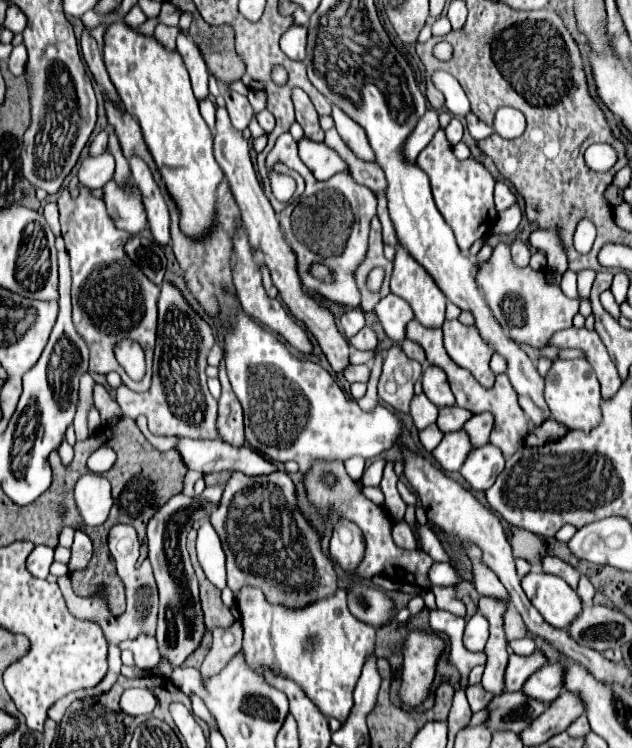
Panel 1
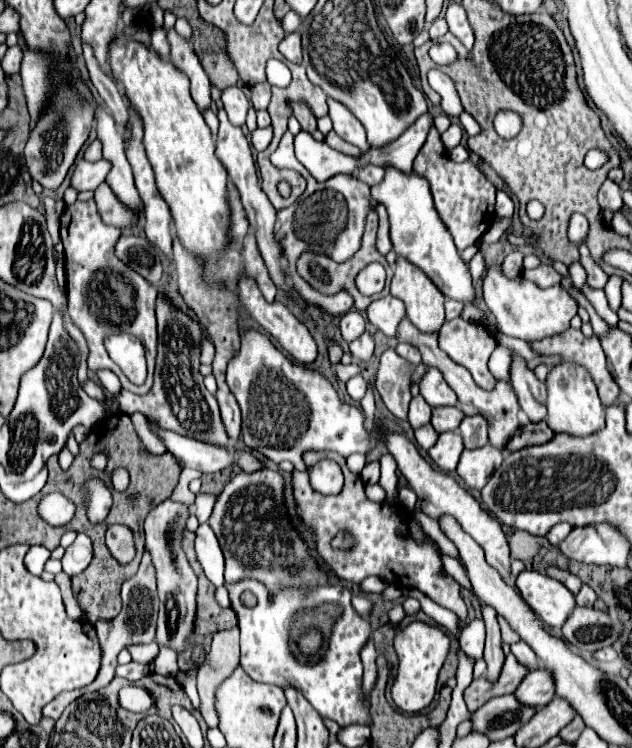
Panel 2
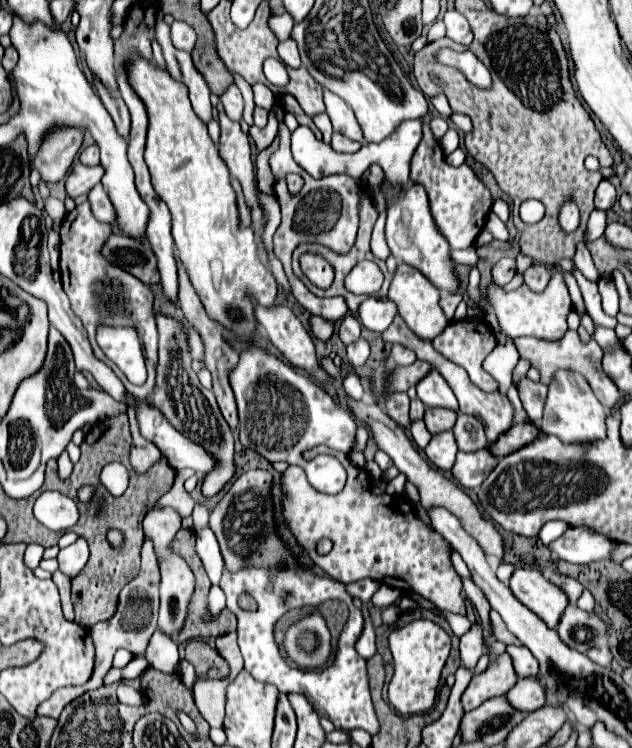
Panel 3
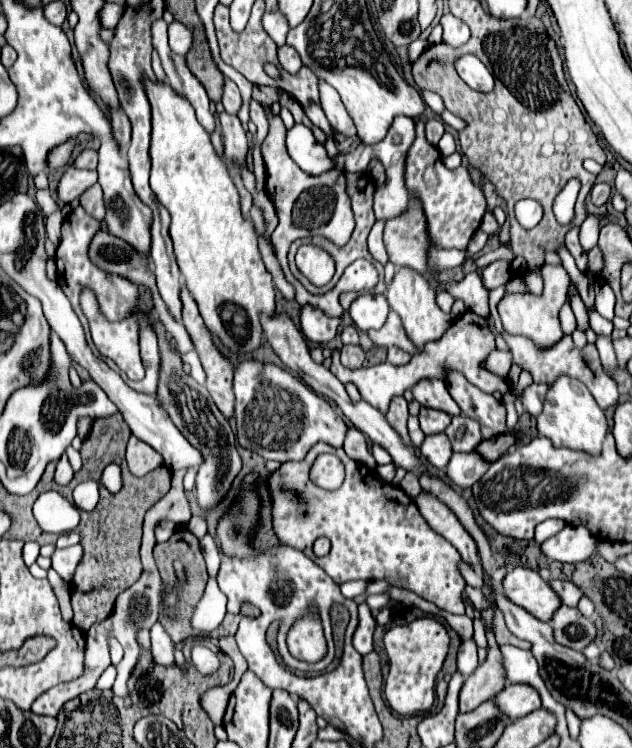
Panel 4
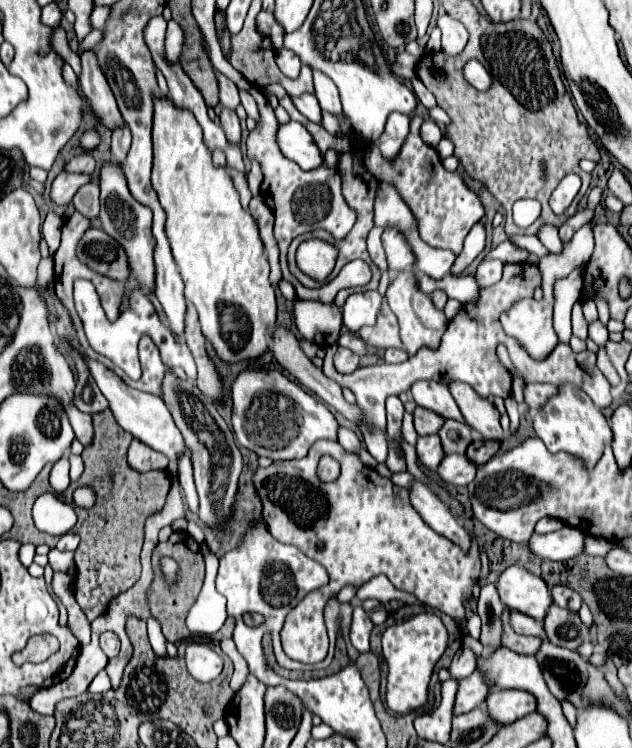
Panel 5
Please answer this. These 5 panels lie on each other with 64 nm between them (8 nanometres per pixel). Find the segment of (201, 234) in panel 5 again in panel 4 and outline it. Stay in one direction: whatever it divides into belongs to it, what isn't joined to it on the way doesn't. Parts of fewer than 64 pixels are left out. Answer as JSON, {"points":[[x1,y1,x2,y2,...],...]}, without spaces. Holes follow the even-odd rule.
{"points":[[142,78,144,82,144,92,146,92,146,98,152,106,152,140,150,140,150,162,152,162,152,172,150,172,150,186,156,194,156,198,160,200,162,206,166,206,166,210,170,212,172,216,172,224,170,224,170,238,174,242,174,254,178,258,178,266,180,266,180,272,184,276,184,282,188,286,188,290,192,292,192,296,196,298,198,302,198,308,200,308,200,314,204,316,204,322,208,324,208,328,212,330,214,336,218,336,228,348,230,352,234,354,248,354,248,352,254,352,260,342,262,342,262,326,260,326,260,314,274,314,274,282,272,282,272,276,266,272,264,268,264,262,260,258,260,250,258,250,258,238,256,238,256,232,254,232,254,226,250,220,244,220,242,214,240,214,240,202,238,202,238,190,234,188,232,184,232,178,228,174,228,168,224,164,224,160,216,154,212,142,210,142,210,136,206,132,206,128,196,120,194,112,192,112,192,106,188,104,188,100,184,96,180,96,170,84,166,82,152,82,150,78]]}

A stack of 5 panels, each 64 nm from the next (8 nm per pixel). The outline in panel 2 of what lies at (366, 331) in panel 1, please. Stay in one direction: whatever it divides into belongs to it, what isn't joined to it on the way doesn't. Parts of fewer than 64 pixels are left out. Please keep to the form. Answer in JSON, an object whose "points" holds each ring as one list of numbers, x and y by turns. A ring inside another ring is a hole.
{"points":[[362,332,356,340,350,342,350,352,354,354,356,360,366,362,372,358,374,354,374,336,370,336,368,332]]}

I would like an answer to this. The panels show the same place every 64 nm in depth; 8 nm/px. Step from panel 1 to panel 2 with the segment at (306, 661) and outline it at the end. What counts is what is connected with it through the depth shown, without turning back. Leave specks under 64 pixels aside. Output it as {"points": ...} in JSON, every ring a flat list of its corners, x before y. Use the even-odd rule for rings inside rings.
{"points":[[242,580,236,584,226,584,228,592,230,592,230,602,232,602,232,610,238,616,238,626,240,626,240,646,242,646,242,656,240,656,240,664,242,668,258,682,268,682,268,684,276,684,276,686,292,686,296,690,300,690,308,702,320,712,322,718,330,718,334,722,338,722,342,728,348,724,370,724,370,714,368,708,362,702,362,694,360,694,360,684,362,684,362,660,360,660,360,652,366,646,366,642,372,636,372,626,368,618,360,618,356,616,356,612,352,612,352,604,350,604,350,590,346,590,340,584,332,584,332,586,324,586,318,588,312,594,304,594,300,590,282,590,280,594,270,594,260,582,256,580],[250,590,256,598,258,604,254,608,248,608,242,604,240,596,242,592],[326,602,334,602,336,606,342,608,342,614,336,616,332,620,332,630,330,630,330,638,328,638,328,648,324,652,324,656,318,662,302,662,296,658,294,650,292,650,292,626,294,622,300,618,300,612,310,610,310,608,318,608]]}

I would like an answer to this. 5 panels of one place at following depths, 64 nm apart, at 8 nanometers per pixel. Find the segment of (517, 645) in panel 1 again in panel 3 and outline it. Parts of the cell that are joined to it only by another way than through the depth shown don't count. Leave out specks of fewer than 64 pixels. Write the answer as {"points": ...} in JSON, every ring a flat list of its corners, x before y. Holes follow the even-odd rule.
{"points":[[508,646,506,652,512,656,518,676,522,676,522,678,524,676,538,676,536,658,532,656,532,652,528,652,528,648,524,648,524,646]]}

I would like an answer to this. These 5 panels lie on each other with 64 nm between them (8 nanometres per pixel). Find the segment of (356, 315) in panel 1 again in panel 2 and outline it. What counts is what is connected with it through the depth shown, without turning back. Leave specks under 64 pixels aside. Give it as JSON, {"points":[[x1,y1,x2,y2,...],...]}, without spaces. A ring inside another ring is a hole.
{"points":[[350,310,342,316,340,320,340,330,342,330,342,338,346,342,352,342,356,336,360,336,364,332,364,318,358,310]]}

